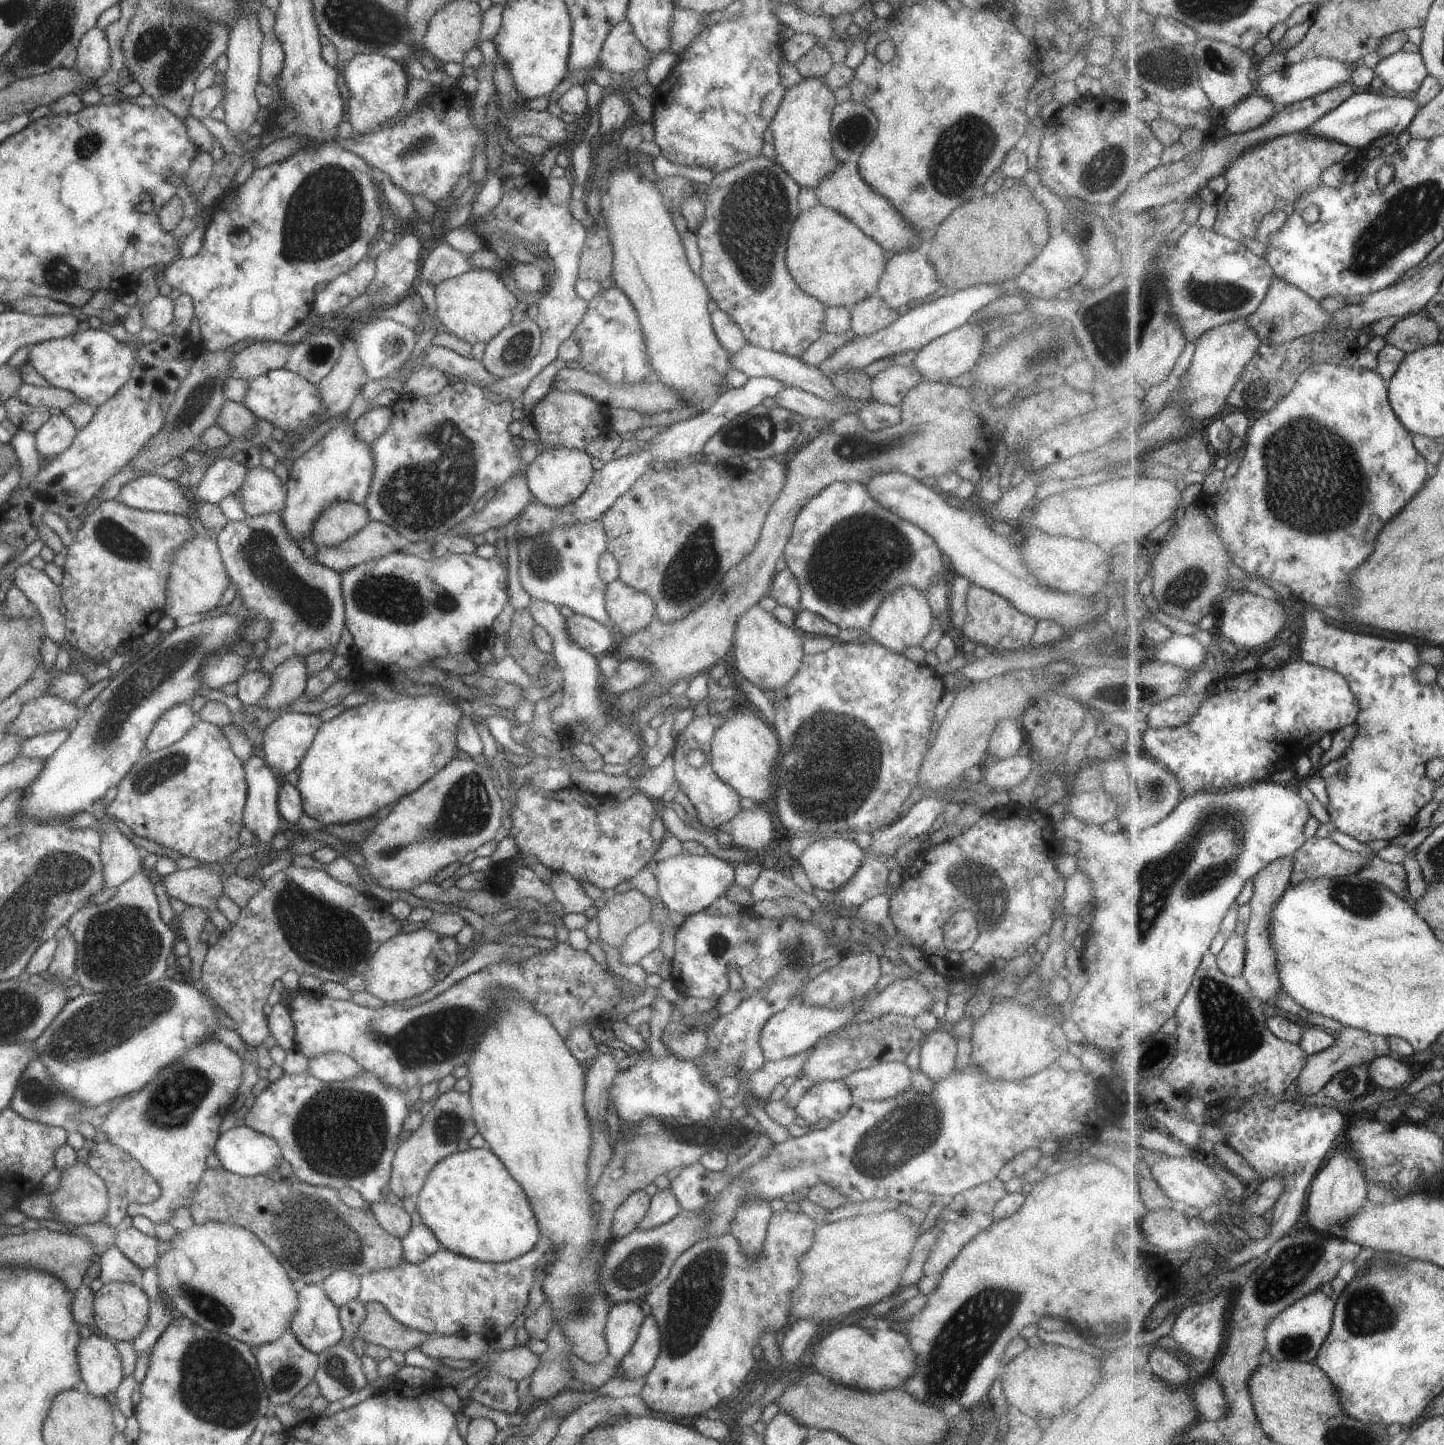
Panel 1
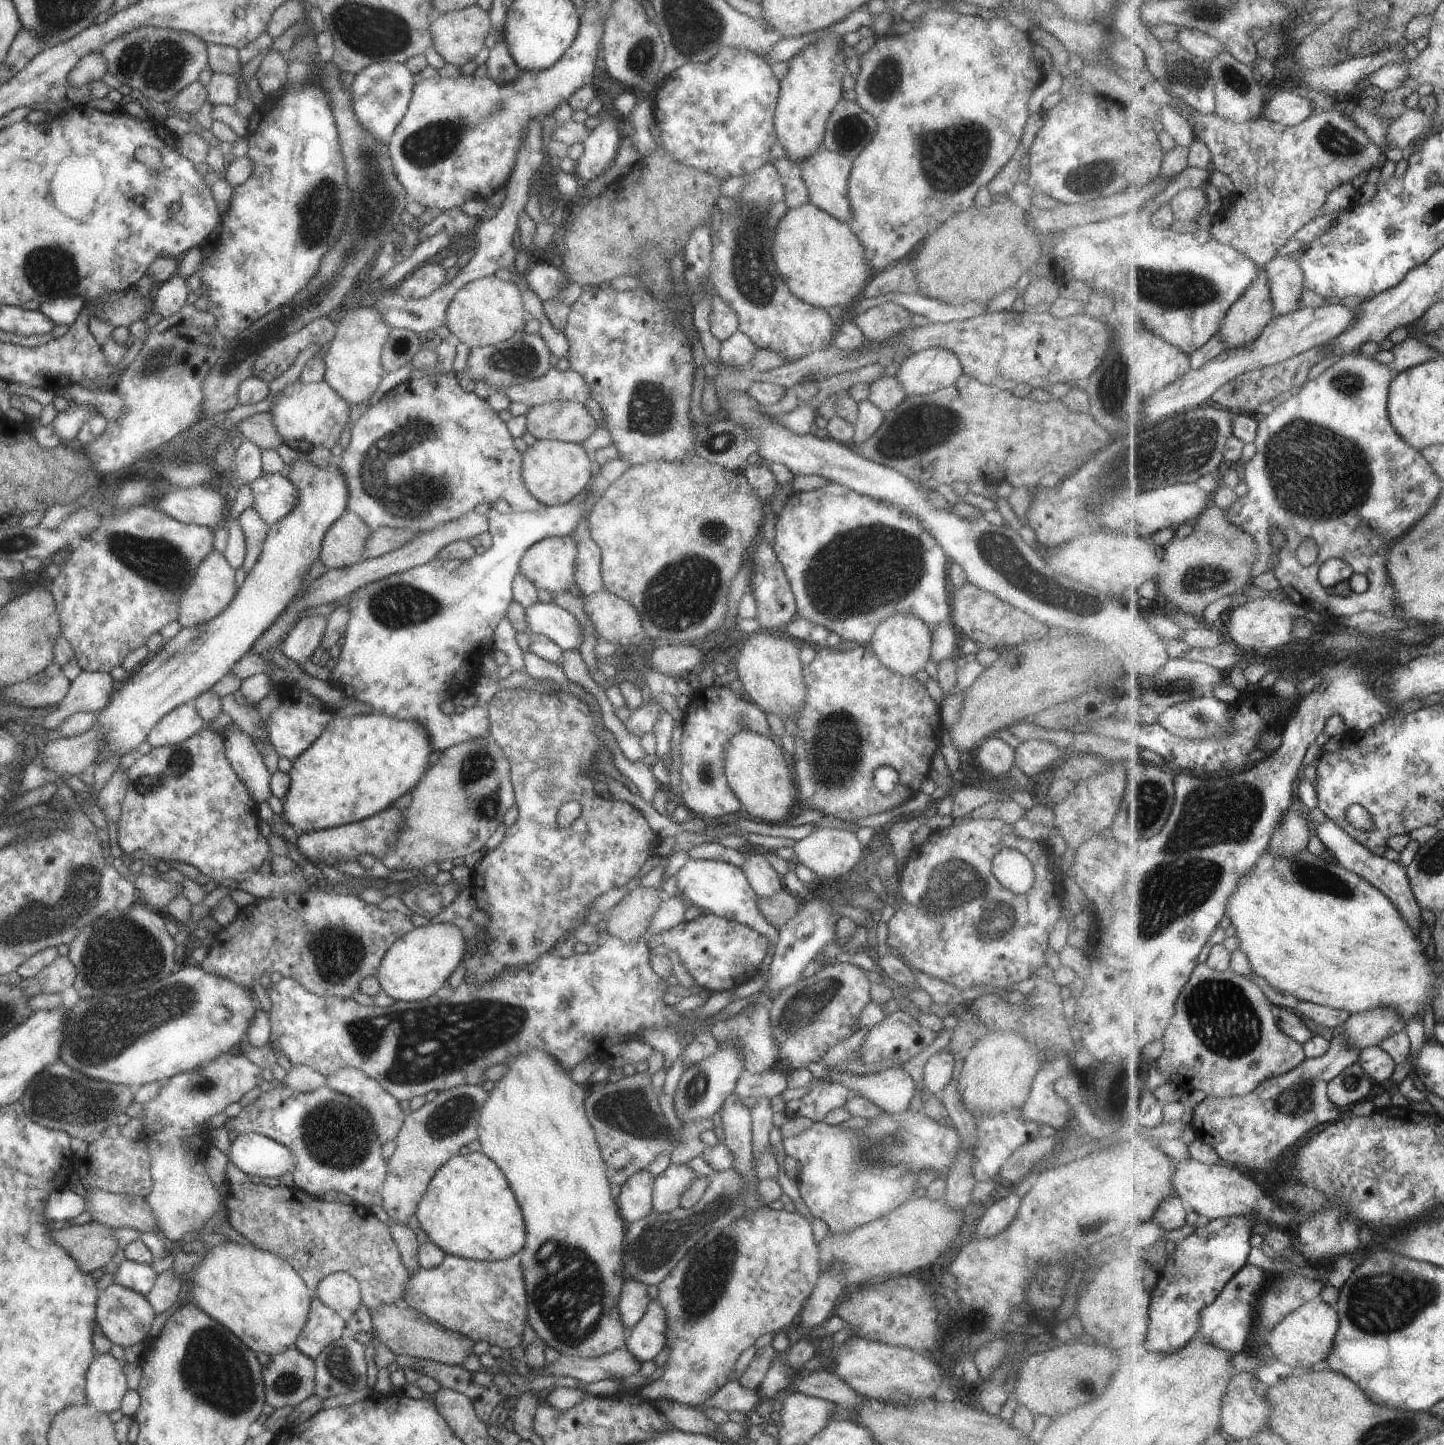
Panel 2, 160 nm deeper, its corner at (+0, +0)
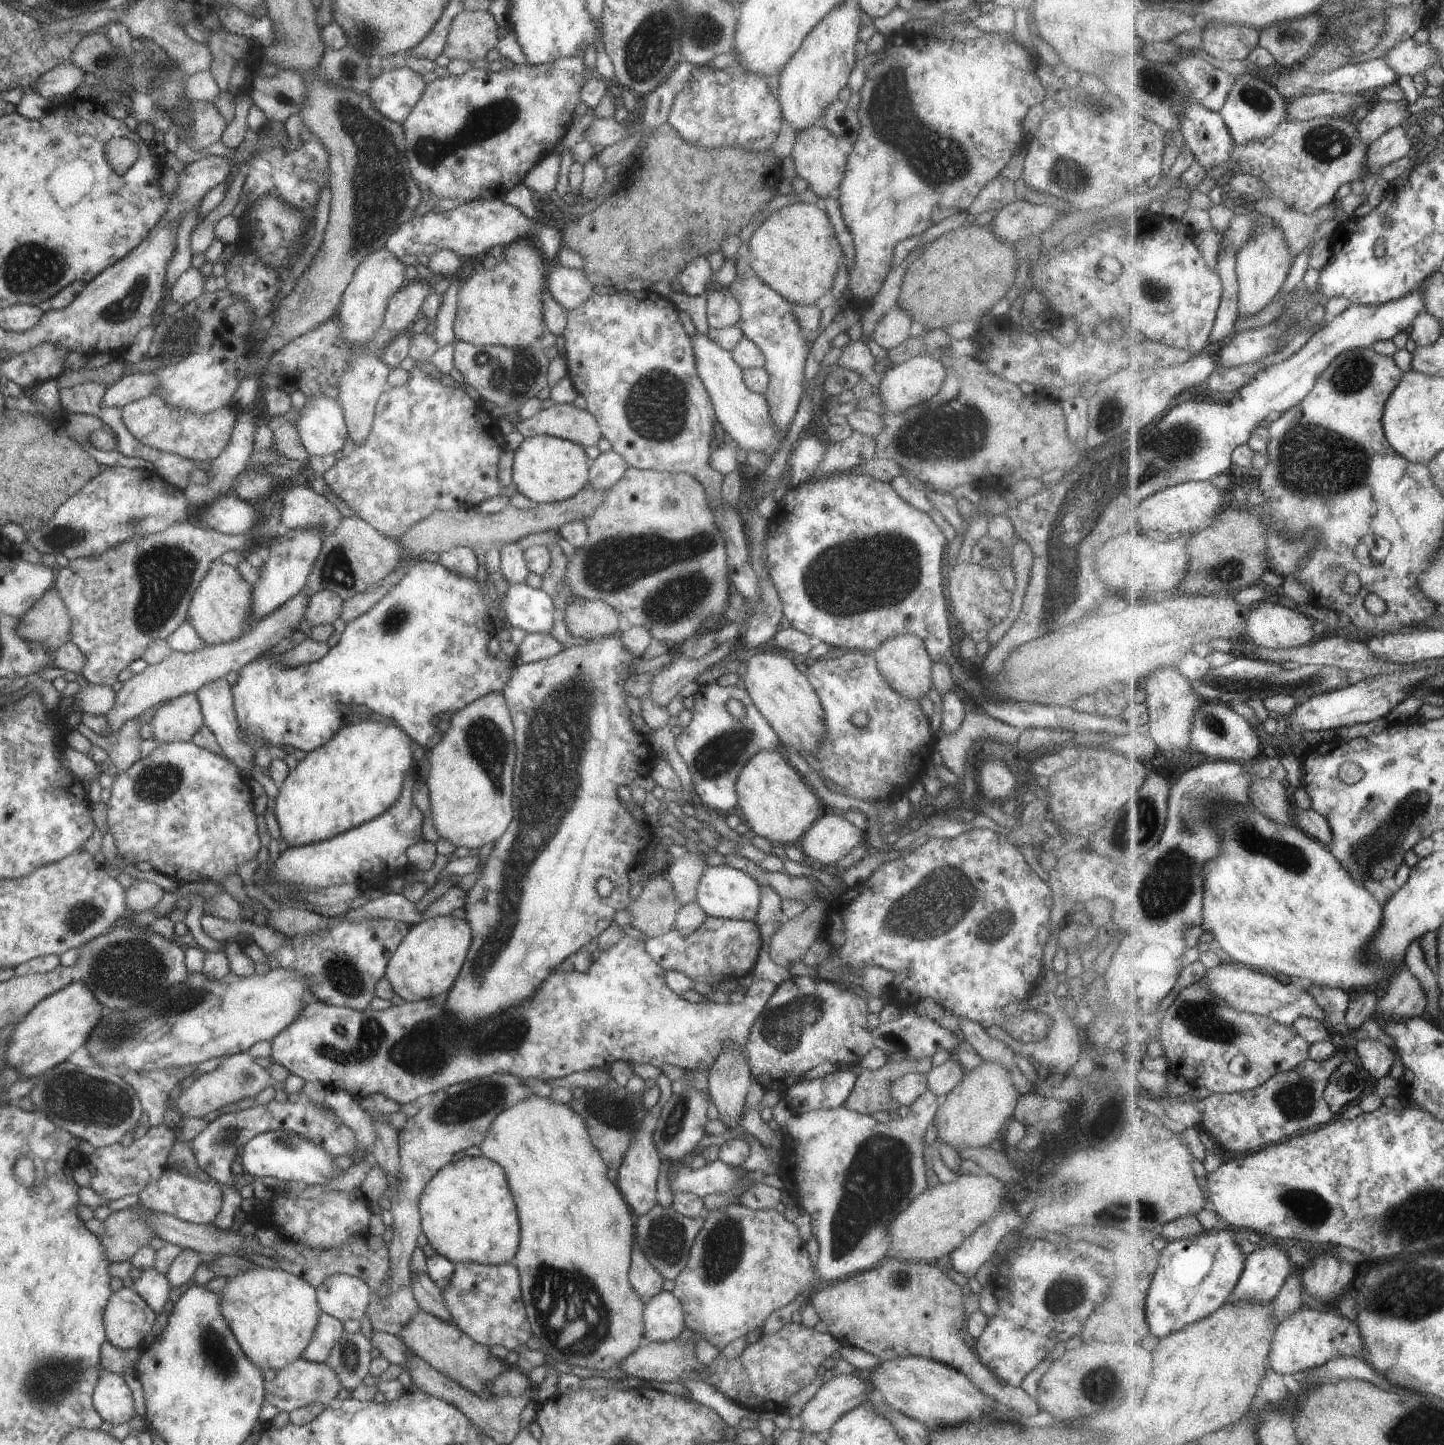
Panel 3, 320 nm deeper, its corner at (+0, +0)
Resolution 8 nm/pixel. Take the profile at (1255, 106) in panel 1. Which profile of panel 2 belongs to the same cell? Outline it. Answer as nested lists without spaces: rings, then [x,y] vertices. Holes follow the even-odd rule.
[[[1283,89],[1271,96],[1265,106],[1261,117],[1287,126],[1300,125],[1318,112],[1318,108],[1307,95],[1297,95]]]

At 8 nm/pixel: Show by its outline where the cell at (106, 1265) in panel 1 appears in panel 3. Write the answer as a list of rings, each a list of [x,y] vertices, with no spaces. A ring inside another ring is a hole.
[[[148,1268],[134,1271],[132,1279],[131,1288],[155,1314],[160,1314],[172,1289],[168,1278],[161,1273],[155,1272],[155,1269]]]

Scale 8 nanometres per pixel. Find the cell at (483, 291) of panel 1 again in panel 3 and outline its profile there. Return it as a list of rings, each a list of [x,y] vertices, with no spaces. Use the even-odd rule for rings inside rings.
[[[525,239],[513,240],[505,258],[489,269],[471,267],[457,291],[453,334],[457,341],[508,349],[535,346],[543,328],[542,293],[548,265]]]

